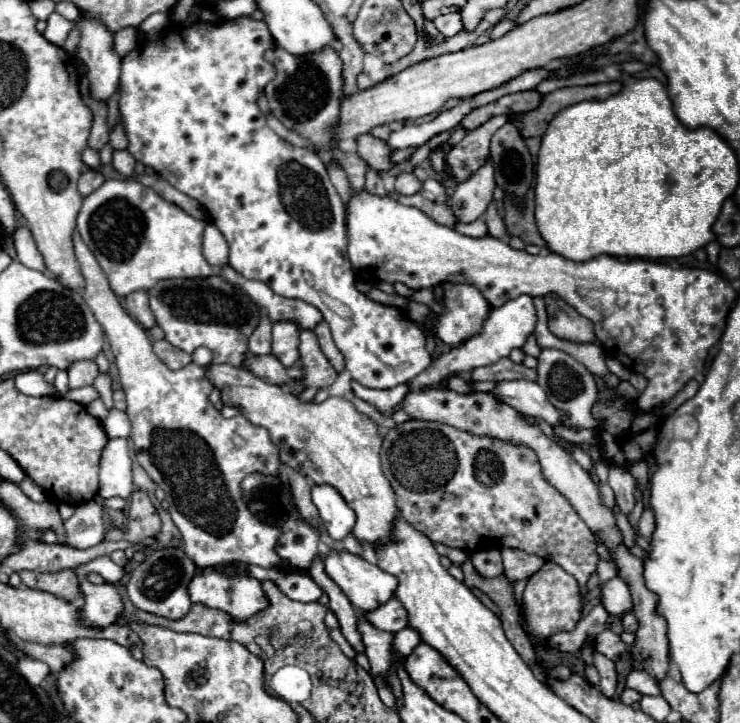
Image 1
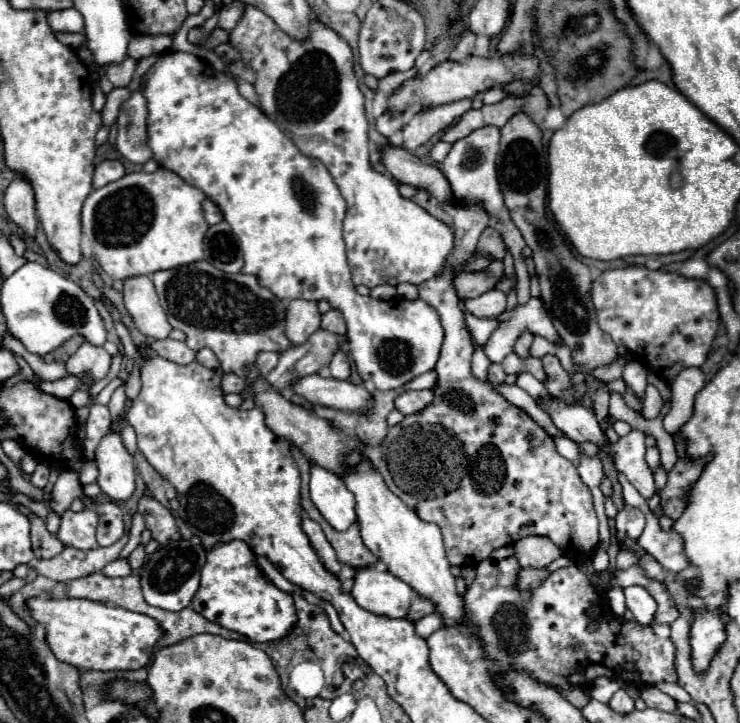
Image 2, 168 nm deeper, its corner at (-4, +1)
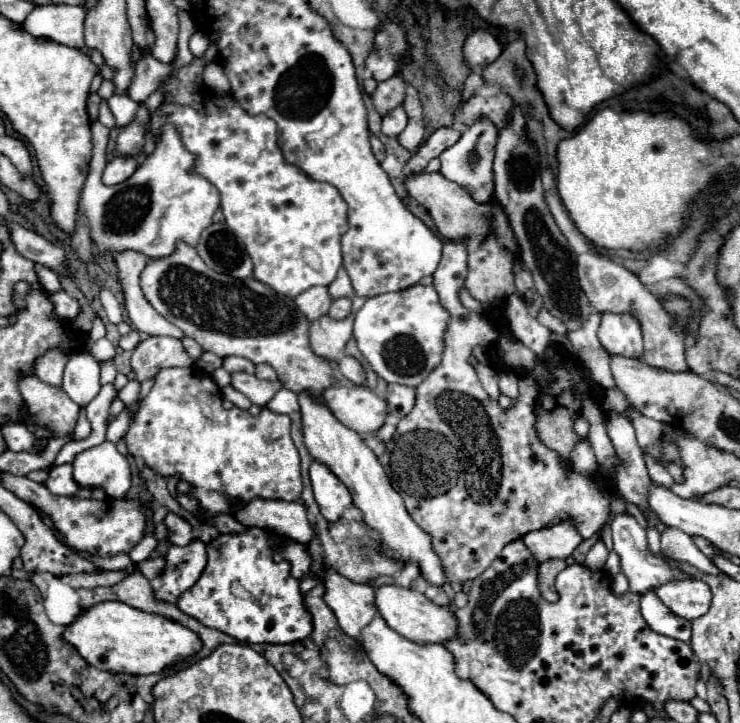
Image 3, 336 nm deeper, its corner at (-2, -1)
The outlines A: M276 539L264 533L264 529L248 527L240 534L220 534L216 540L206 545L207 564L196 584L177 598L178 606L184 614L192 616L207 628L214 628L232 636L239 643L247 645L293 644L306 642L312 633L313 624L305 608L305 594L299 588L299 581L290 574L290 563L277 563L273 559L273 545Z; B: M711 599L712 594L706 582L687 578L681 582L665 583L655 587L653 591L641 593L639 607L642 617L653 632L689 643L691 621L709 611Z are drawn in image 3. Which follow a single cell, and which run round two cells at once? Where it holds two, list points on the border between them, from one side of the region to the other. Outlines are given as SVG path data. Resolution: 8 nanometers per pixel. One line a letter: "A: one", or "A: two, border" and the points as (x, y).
A: one
B: two, border (653, 591), (671, 611), (690, 621)

